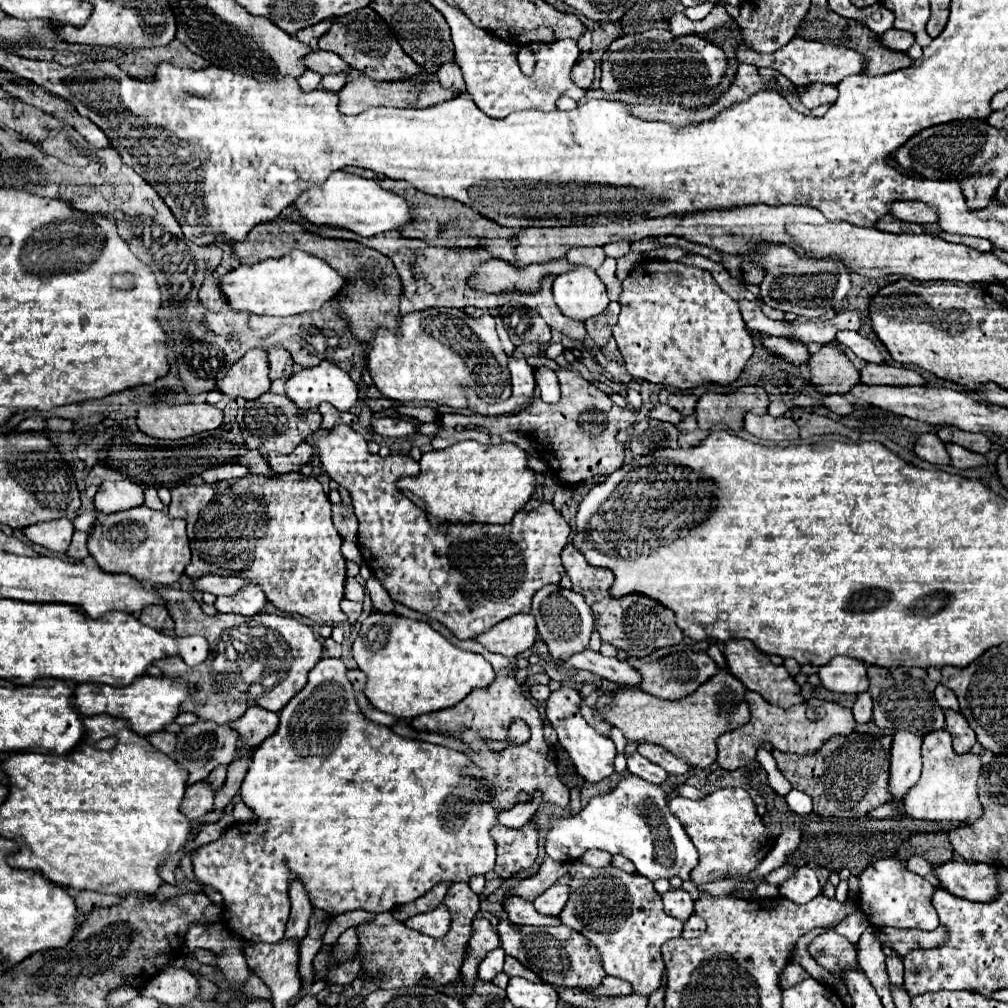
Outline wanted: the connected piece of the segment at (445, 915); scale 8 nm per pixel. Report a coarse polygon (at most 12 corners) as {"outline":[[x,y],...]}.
{"outline":[[440,903],[434,911],[404,921],[434,939],[448,933],[452,915]]}

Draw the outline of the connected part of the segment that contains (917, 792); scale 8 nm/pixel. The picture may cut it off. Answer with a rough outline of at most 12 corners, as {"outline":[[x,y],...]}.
{"outline":[[948,731],[924,735],[920,781],[902,799],[916,819],[982,815],[980,755]]}

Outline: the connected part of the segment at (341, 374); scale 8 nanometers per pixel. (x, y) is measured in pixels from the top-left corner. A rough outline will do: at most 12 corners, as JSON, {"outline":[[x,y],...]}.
{"outline":[[336,363],[292,373],[286,395],[300,409],[328,401],[348,411],[358,385]]}

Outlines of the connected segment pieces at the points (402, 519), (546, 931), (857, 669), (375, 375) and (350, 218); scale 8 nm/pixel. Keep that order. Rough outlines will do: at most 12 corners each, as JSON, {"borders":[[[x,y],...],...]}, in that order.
{"borders":[[[350,425],[314,447],[394,601],[476,639],[564,573],[546,503],[440,523],[410,455]],[[500,911],[498,935],[554,987],[606,977],[600,951],[566,925],[518,927]],[[838,655],[818,669],[836,693],[868,689],[866,665]],[[454,307],[376,331],[366,367],[400,403],[512,387],[492,315]],[[334,171],[294,201],[314,225],[362,237],[400,229],[414,207],[374,179]]]}

